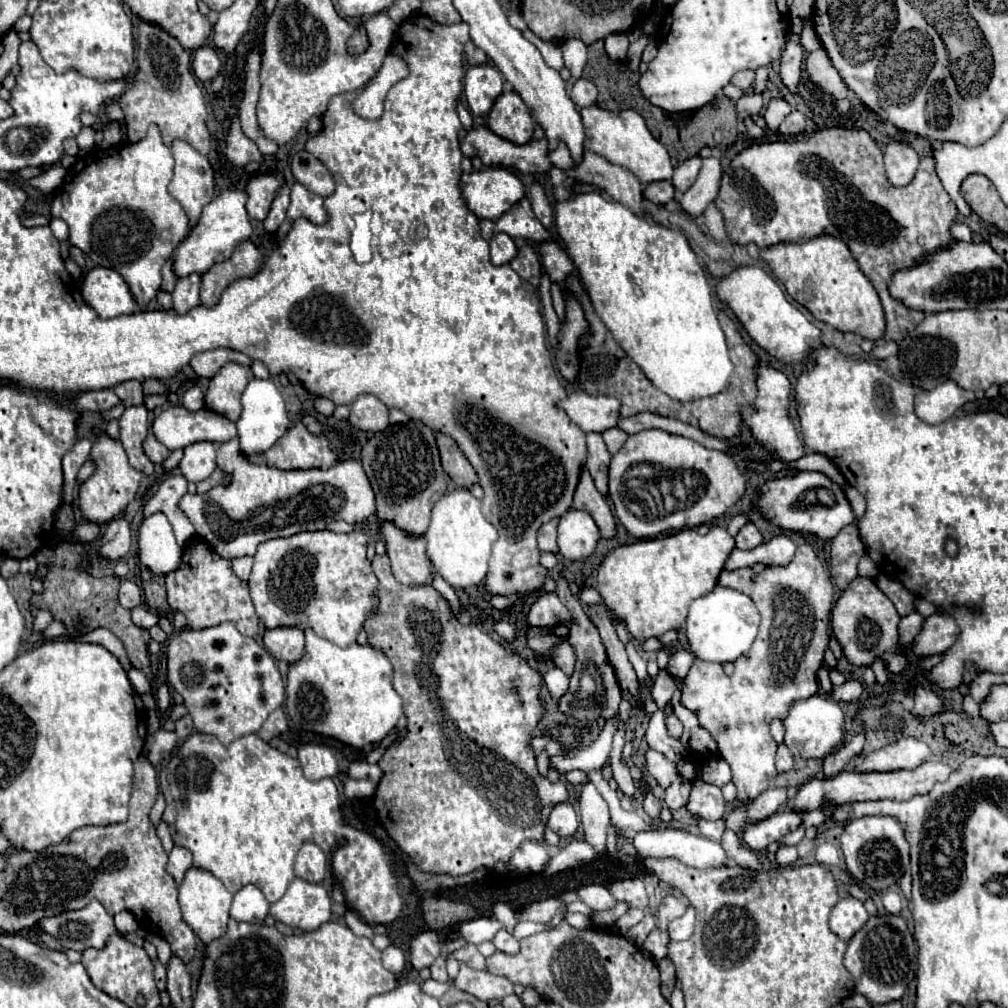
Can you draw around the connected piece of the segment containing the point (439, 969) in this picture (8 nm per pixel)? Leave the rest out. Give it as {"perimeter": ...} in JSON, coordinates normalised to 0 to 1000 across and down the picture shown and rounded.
{"perimeter":[[[439,942],[438,948],[432,952],[432,956],[428,958],[428,970],[430,972],[436,972],[436,974],[443,974],[445,972],[443,962],[441,962],[441,946],[443,946],[443,942]]]}

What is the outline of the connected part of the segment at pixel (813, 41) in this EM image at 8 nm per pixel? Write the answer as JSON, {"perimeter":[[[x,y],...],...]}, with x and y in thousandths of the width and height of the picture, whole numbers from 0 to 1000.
{"perimeter":[[[799,18],[799,28],[797,28],[797,32],[795,32],[793,38],[795,38],[795,46],[799,50],[811,50],[811,48],[814,48],[814,44],[813,44],[813,40],[809,36],[809,30],[805,28],[805,20],[803,18]]]}

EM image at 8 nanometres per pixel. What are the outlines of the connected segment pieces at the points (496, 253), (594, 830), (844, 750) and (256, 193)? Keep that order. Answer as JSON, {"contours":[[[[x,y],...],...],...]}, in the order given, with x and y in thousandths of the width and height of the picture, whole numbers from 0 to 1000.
{"contours":[[[[501,230],[491,232],[491,234],[487,236],[485,244],[487,244],[487,260],[489,260],[491,264],[497,264],[497,262],[507,260],[507,258],[511,256],[511,252],[513,252],[513,244],[511,244],[509,236],[503,234]]],[[[586,776],[576,780],[572,796],[574,796],[576,817],[580,821],[580,833],[588,837],[594,845],[598,845],[602,817],[604,817],[602,796],[598,794],[598,790],[592,786],[592,782]]],[[[852,726],[852,728],[848,728],[840,738],[836,738],[830,746],[820,748],[820,750],[816,752],[816,768],[818,768],[818,770],[828,770],[828,768],[832,768],[848,750],[854,748],[856,738],[858,738],[858,728]]],[[[269,173],[253,175],[251,179],[247,179],[247,183],[245,183],[245,192],[247,192],[245,210],[249,216],[263,218],[277,185],[279,185],[279,181]]]]}

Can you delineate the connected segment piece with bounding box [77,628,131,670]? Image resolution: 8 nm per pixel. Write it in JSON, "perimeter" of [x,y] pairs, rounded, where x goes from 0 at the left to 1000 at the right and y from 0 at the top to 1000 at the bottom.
{"perimeter":[[[96,623],[96,625],[92,625],[92,627],[88,627],[86,631],[80,631],[80,633],[76,633],[76,635],[92,637],[92,639],[98,639],[98,641],[106,643],[112,651],[116,651],[116,655],[122,659],[124,665],[130,665],[130,659],[128,659],[128,655],[126,655],[124,643],[122,643],[120,635],[118,635],[112,627],[108,627],[108,625],[104,625],[104,623]]]}

